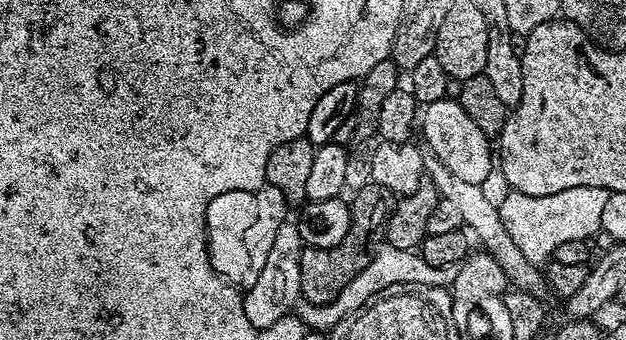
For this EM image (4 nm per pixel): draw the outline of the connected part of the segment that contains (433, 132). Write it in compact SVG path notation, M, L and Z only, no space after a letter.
M444 98L425 104L420 111L420 135L426 138L425 146L429 154L440 157L448 170L460 177L460 181L480 184L490 171L495 170L496 159L492 154L491 136L485 135L480 125L476 125L476 121L464 113L457 99Z

